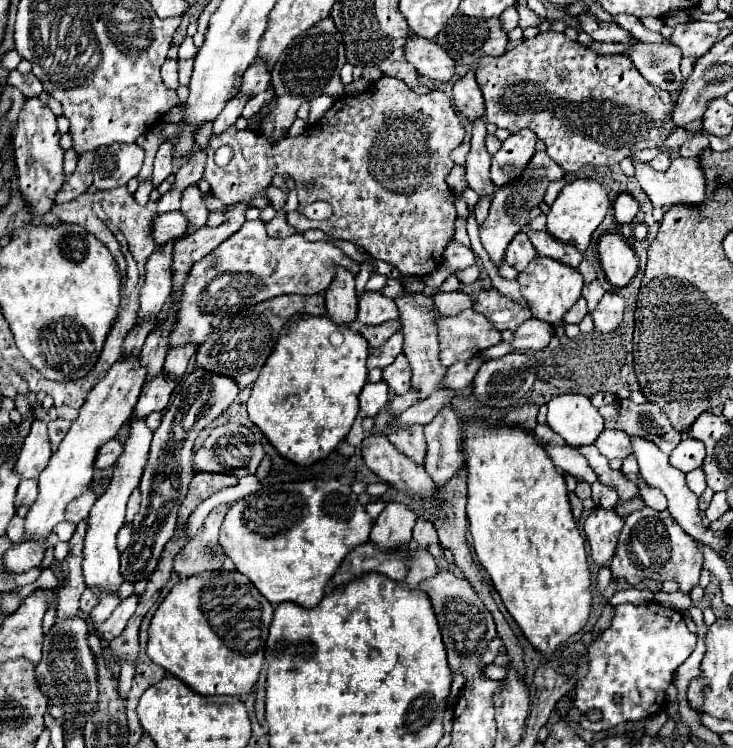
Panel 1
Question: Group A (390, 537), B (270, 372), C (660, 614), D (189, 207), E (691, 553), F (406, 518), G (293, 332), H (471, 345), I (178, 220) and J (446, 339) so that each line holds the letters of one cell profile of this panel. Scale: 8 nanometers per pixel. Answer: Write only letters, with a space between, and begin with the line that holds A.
A F
B G
C
D
E
H J
I

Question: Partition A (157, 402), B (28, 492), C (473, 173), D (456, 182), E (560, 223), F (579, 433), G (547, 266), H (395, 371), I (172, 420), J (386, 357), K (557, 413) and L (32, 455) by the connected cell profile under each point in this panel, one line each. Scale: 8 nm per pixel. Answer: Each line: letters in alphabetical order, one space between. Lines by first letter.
A
B
C
D
E
F K
G
H
I
J
L

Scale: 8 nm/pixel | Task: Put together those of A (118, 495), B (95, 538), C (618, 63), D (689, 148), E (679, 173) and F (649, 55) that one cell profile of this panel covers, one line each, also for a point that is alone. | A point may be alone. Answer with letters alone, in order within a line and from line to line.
A B
C
D
E
F

